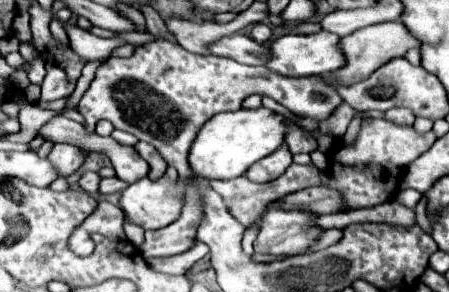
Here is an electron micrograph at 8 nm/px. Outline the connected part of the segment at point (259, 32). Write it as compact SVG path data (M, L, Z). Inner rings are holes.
M262 22L254 24L254 28L252 28L252 38L254 38L256 42L266 44L266 42L270 40L270 36L272 36L272 30L270 30L266 24L262 24Z

